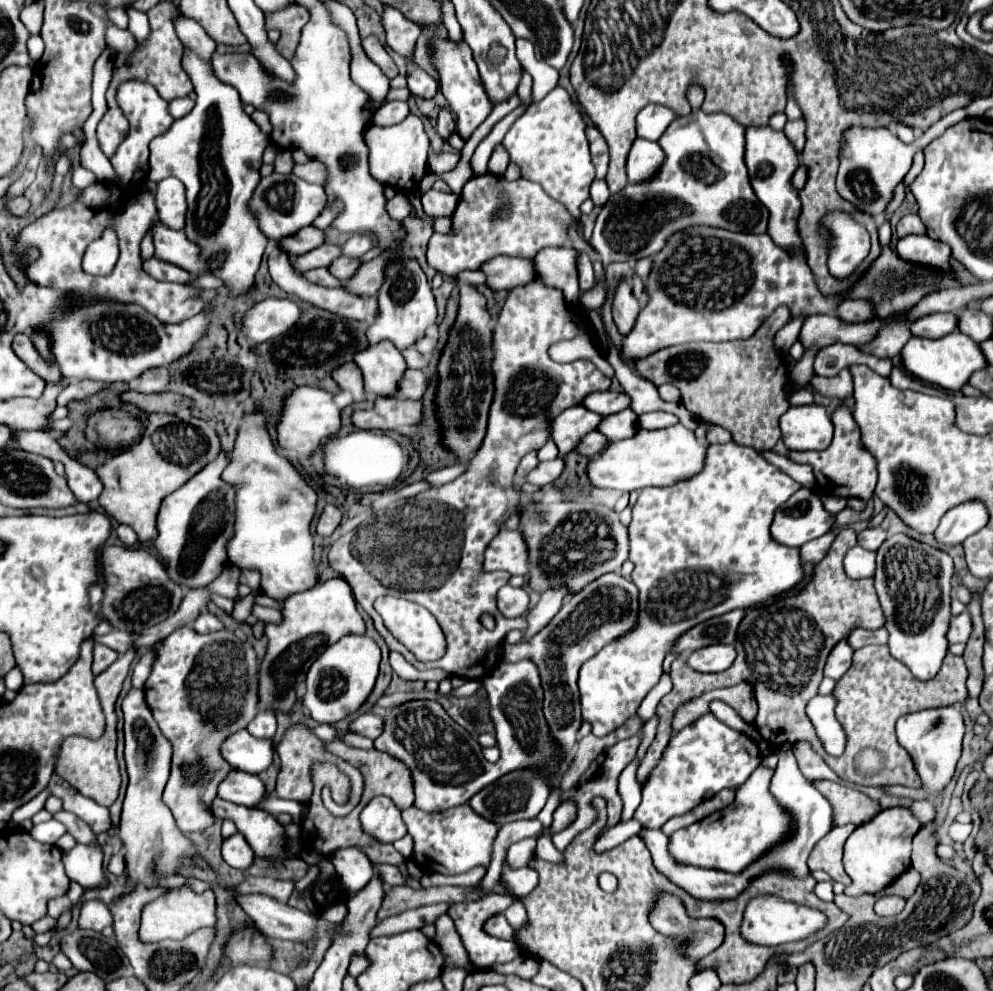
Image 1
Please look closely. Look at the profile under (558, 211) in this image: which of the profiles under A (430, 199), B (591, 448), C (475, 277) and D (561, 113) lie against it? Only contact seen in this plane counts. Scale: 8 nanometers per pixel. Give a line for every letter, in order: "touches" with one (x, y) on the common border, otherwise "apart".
A: touches (456, 204)
B: apart
C: touches (466, 270)
D: touches (550, 196)

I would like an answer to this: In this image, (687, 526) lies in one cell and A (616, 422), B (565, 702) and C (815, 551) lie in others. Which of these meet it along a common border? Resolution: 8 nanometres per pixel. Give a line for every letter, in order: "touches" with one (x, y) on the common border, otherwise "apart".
A: apart
B: touches (608, 644)
C: touches (800, 556)

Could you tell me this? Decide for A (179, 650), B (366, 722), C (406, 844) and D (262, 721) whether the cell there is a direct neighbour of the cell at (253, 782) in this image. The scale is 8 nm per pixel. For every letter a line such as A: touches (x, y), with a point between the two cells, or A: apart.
A: touches (221, 782)
B: apart
C: apart
D: apart

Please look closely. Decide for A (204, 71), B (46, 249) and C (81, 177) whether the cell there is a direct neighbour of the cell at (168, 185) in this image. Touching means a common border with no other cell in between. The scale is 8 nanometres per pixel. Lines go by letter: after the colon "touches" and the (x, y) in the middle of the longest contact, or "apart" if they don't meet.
A: touches (185, 195)
B: touches (155, 206)
C: apart

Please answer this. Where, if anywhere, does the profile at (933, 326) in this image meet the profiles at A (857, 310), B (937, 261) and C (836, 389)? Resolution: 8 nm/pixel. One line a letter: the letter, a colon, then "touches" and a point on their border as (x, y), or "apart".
A: apart
B: apart
C: apart

